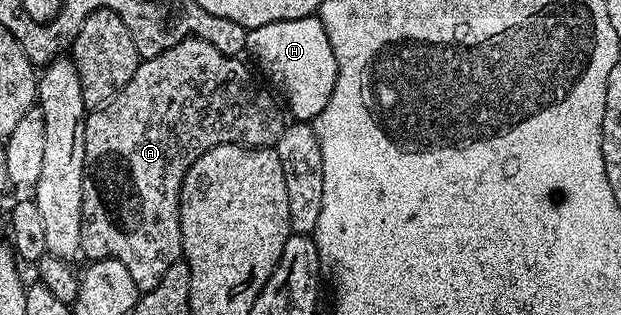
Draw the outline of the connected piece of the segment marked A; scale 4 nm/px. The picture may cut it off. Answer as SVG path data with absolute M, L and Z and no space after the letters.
M189 37L176 43L176 47L168 47L168 51L160 51L160 55L139 60L132 79L128 79L128 83L124 83L122 90L108 104L87 112L86 126L84 127L84 195L82 196L82 222L80 223L80 253L83 258L86 256L86 259L90 261L99 261L105 257L111 257L124 263L124 267L128 267L139 291L155 289L160 283L160 279L164 279L164 271L168 271L168 267L172 267L172 263L176 263L182 257L180 191L188 167L192 167L192 163L196 163L196 159L200 159L200 155L204 155L204 151L217 145L241 143L251 147L274 147L277 146L282 134L284 128L283 106L279 104L275 94L269 88L262 89L263 82L257 76L254 78L250 74L251 66L247 65L238 57L229 57L216 51L216 47L212 47L212 43L208 43L204 39Z

